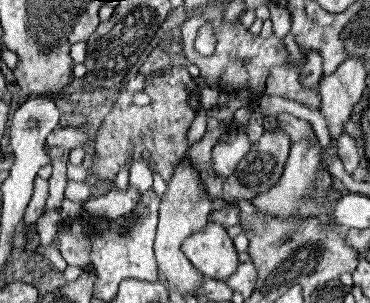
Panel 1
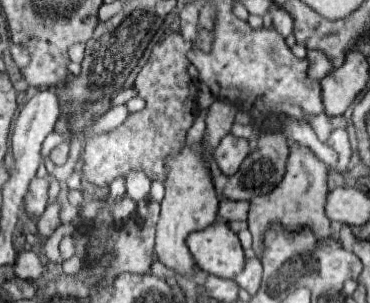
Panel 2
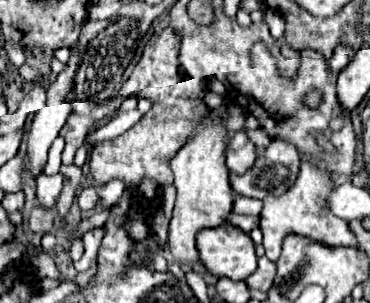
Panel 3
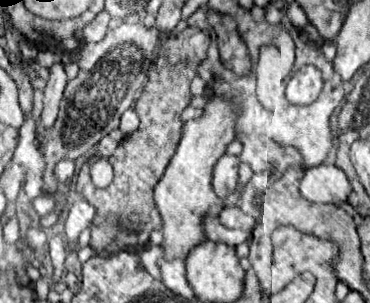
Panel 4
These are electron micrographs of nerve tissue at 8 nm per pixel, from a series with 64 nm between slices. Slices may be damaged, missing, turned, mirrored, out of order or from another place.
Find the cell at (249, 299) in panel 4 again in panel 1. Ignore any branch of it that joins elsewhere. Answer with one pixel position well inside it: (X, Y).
(243, 281)

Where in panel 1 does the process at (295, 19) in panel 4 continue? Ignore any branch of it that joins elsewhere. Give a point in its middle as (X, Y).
(282, 18)

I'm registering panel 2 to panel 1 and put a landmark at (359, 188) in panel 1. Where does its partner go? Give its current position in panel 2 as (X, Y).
(356, 180)

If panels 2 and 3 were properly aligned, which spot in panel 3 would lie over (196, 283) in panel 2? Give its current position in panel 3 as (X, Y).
(208, 281)

